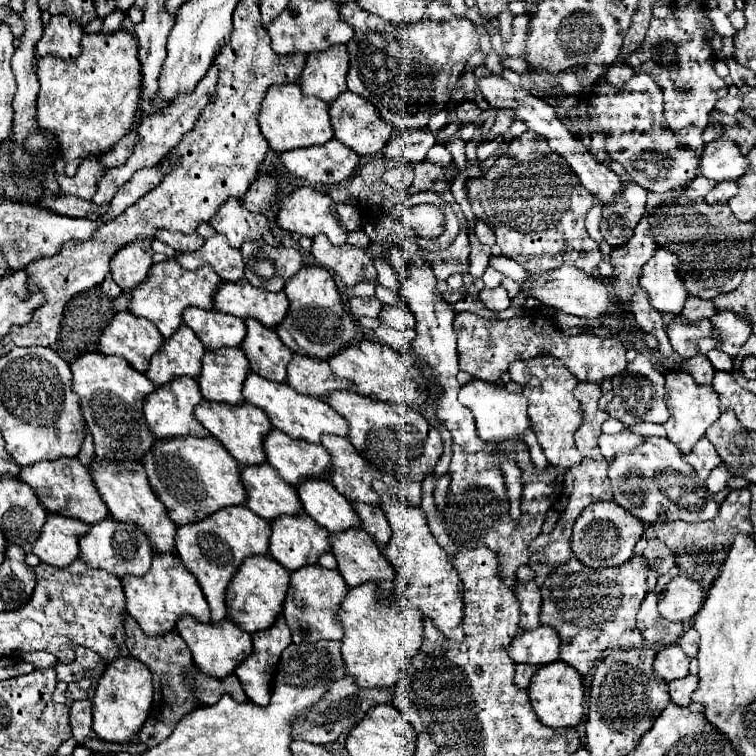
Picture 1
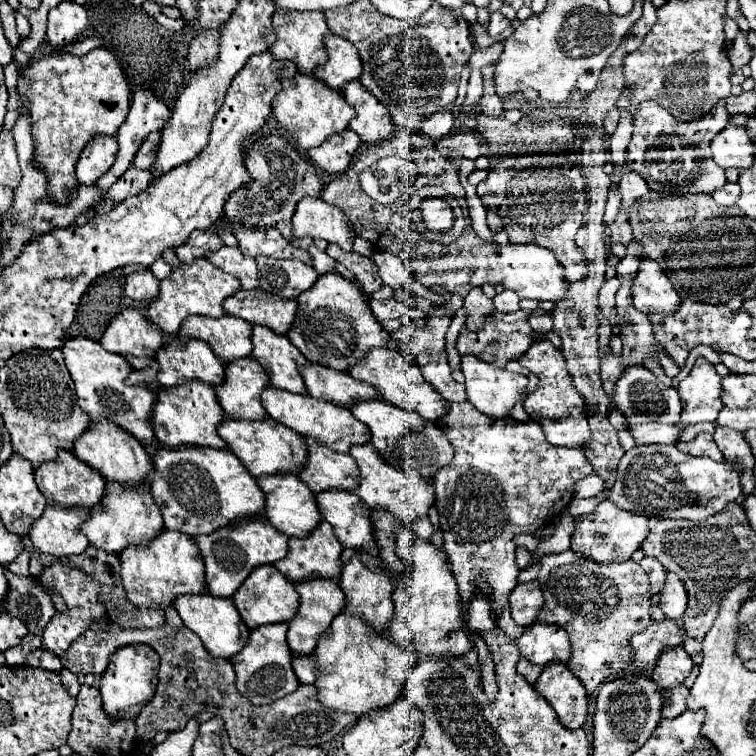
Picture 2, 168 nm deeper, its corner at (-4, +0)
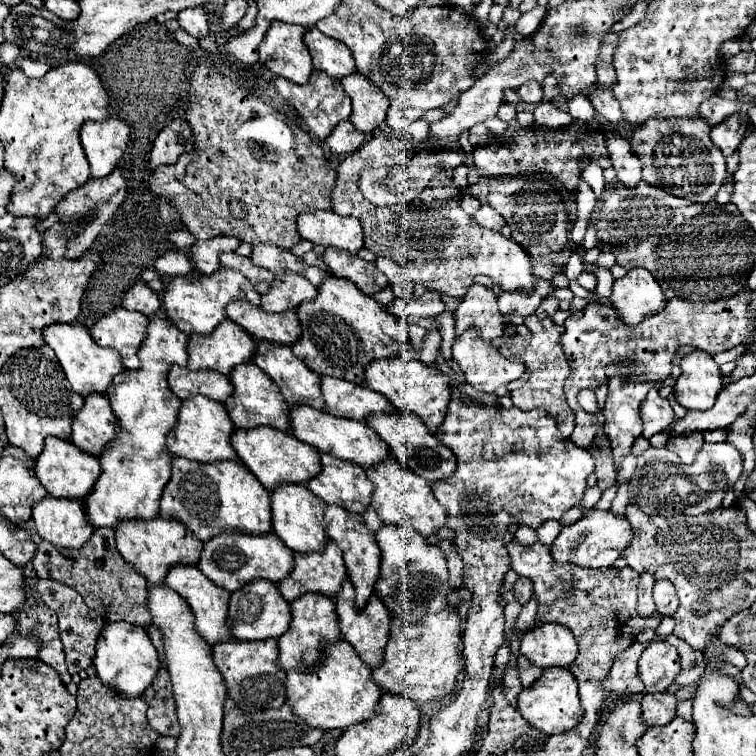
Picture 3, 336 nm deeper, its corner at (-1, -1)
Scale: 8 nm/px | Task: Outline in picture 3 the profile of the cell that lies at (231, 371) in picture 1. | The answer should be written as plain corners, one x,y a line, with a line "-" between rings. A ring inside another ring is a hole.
246,362
236,366
230,374
228,374
234,392
232,396
224,402
232,422
236,428
256,428
256,426
272,426
278,430
288,430
288,404
284,402
282,394
278,392
278,386
254,364
254,362

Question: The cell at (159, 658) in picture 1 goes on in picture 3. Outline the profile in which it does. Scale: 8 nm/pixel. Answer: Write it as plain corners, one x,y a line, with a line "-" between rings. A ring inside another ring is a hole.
96,530
80,550
56,550
50,542
40,540
32,568
38,578
52,578
74,588
88,606
98,606
108,622
134,622
150,626
152,614
148,610
148,586
140,574
130,570
120,558
112,530

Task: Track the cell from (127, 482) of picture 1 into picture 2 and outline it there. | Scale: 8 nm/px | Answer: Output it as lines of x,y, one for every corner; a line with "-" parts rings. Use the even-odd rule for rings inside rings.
101,419
101,421
91,421
87,427
87,433
81,433
81,437
75,441
75,449
73,453
85,461
87,465
91,465
93,469
97,469
105,479
113,479
119,481
123,485
131,485
137,487
141,485
149,471
153,469
151,465
151,457
145,451
145,447
125,429
121,429
119,425

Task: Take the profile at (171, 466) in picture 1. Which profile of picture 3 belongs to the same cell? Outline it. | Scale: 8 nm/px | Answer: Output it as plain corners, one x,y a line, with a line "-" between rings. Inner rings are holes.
174,456
172,478
160,498
160,514
178,520
202,542
232,530
246,534
266,534
272,530
268,490
244,464
234,460
204,464

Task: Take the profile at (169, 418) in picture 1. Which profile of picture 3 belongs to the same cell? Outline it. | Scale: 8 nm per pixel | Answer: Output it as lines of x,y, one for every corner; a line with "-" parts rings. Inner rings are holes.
192,396
182,400
178,422
166,436
166,446
172,454
198,460
198,462
216,462
216,460
238,460
238,454
234,452
230,444
230,436
234,432
234,424
228,418
228,412
224,410
222,402
216,402
208,396

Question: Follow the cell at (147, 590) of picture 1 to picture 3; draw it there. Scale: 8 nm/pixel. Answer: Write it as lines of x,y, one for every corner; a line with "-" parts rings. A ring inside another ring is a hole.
162,516
148,522
120,522
120,526
116,526
116,546
124,562
154,586
164,584
164,578
172,566
196,566
202,554
200,540
196,540
178,520
166,520

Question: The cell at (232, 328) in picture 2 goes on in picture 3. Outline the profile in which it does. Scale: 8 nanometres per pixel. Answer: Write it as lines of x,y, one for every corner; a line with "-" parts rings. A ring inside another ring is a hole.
224,320
214,334
192,334
188,340
188,368
210,368
228,374
234,366
252,360
256,342
236,322

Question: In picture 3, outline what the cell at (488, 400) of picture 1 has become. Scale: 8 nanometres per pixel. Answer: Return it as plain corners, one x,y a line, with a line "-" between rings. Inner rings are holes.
466,330
460,338
456,338
452,346
452,358
458,362
466,382
480,392
494,392
498,386
508,386
512,380
518,380
524,374
522,362
506,360
492,344
482,342
476,330

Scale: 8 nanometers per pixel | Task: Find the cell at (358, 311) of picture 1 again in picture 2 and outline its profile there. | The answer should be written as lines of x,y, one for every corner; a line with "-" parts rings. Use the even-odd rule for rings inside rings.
369,299
369,305
371,305
373,315
375,315
379,321
397,319
397,317
405,315
405,313
413,307
411,303
405,303
405,301
399,301
399,299
387,299
387,301
375,301
375,299

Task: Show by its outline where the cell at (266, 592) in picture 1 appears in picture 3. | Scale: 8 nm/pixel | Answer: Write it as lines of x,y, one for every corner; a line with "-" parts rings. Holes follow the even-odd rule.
254,580
242,586
240,590
232,592
230,596
230,612
228,624
232,636
238,640
266,640
266,638
280,638
292,620
290,604
278,592
278,586
272,580

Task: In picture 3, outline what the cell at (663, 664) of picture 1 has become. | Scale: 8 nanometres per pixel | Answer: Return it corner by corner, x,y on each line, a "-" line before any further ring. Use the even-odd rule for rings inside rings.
654,640
646,646
638,664
646,692
664,692
680,674
680,660
674,646
666,640

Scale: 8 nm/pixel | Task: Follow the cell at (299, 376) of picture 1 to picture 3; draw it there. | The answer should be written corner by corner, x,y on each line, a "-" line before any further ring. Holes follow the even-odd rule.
320,376
320,388
324,396
324,410
334,416
362,422
374,412
394,412
388,398
354,382

